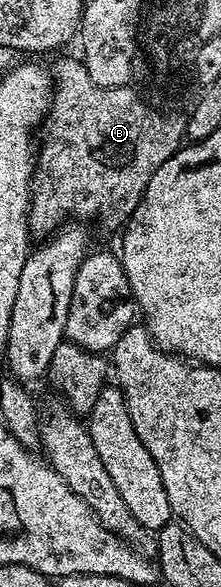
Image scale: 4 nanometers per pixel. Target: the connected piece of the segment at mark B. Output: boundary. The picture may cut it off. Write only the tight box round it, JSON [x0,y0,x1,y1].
[27,57,185,240]

